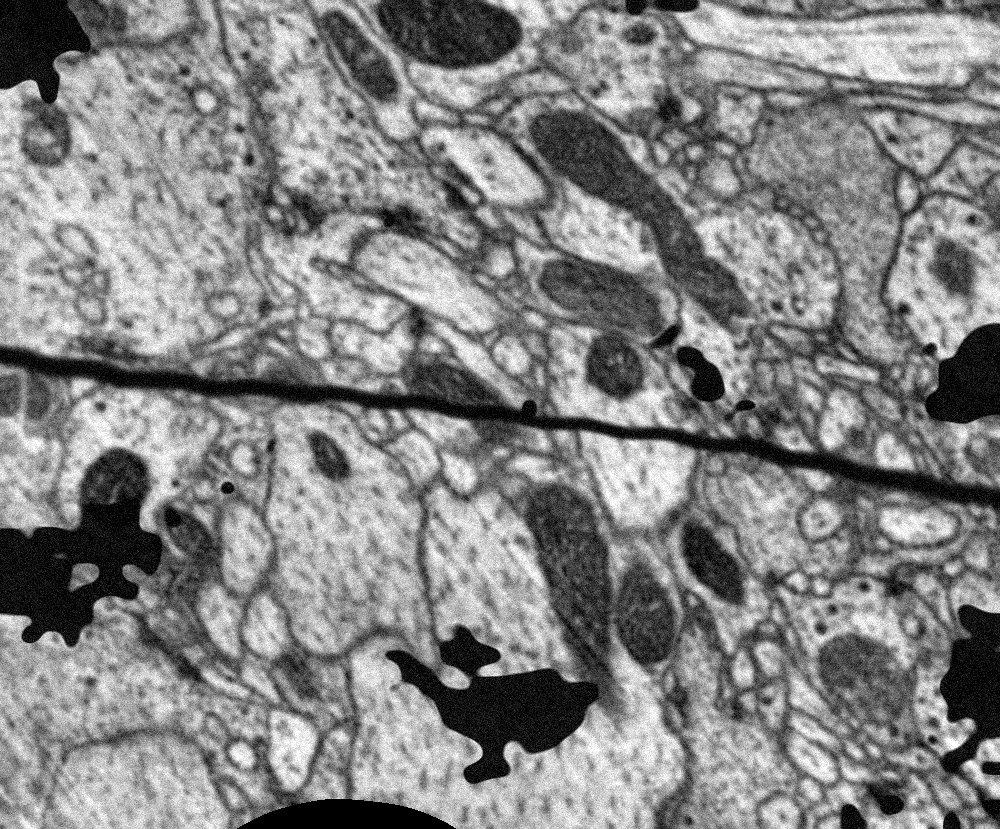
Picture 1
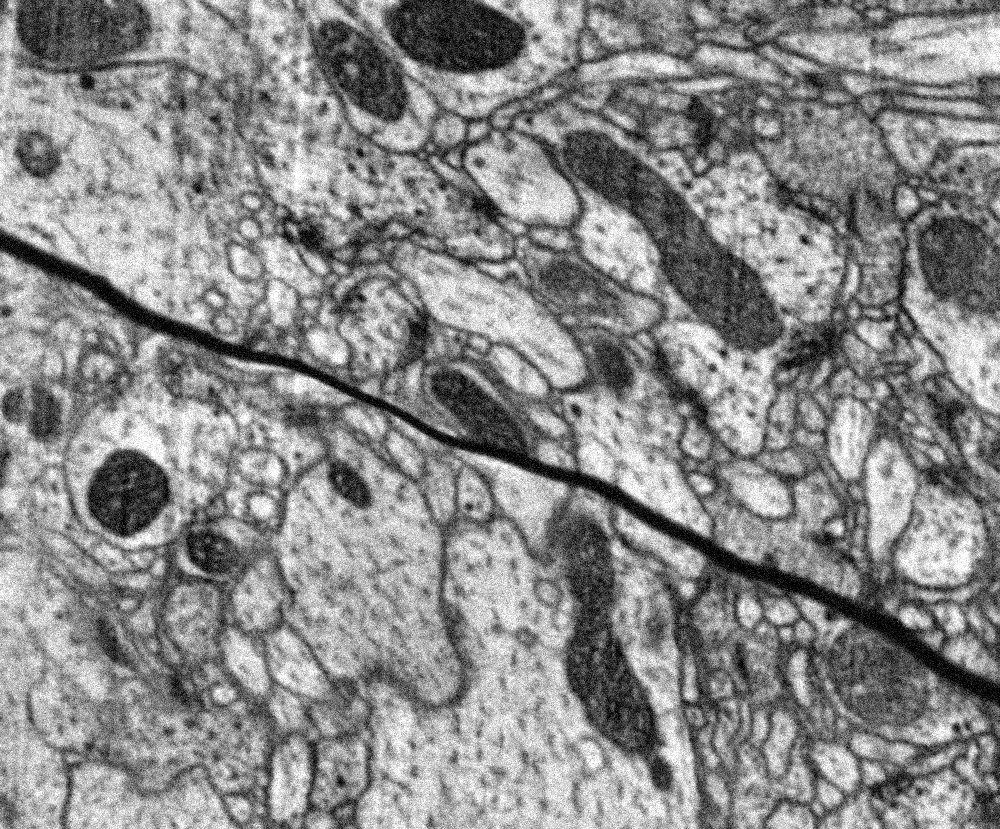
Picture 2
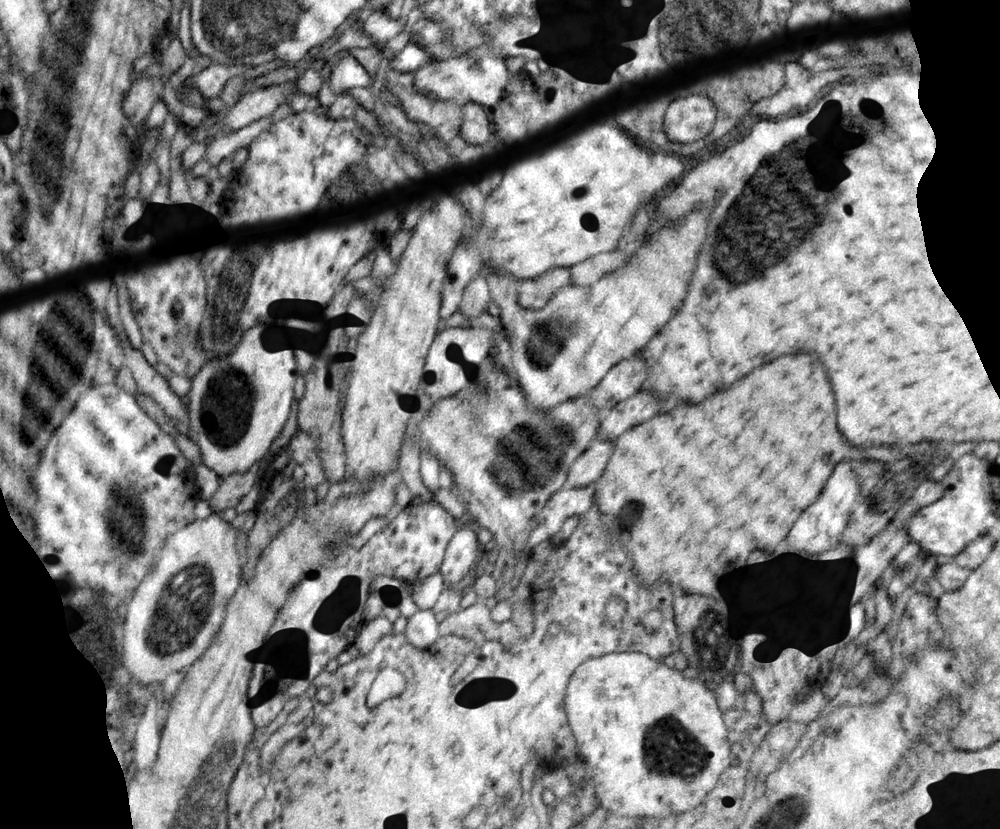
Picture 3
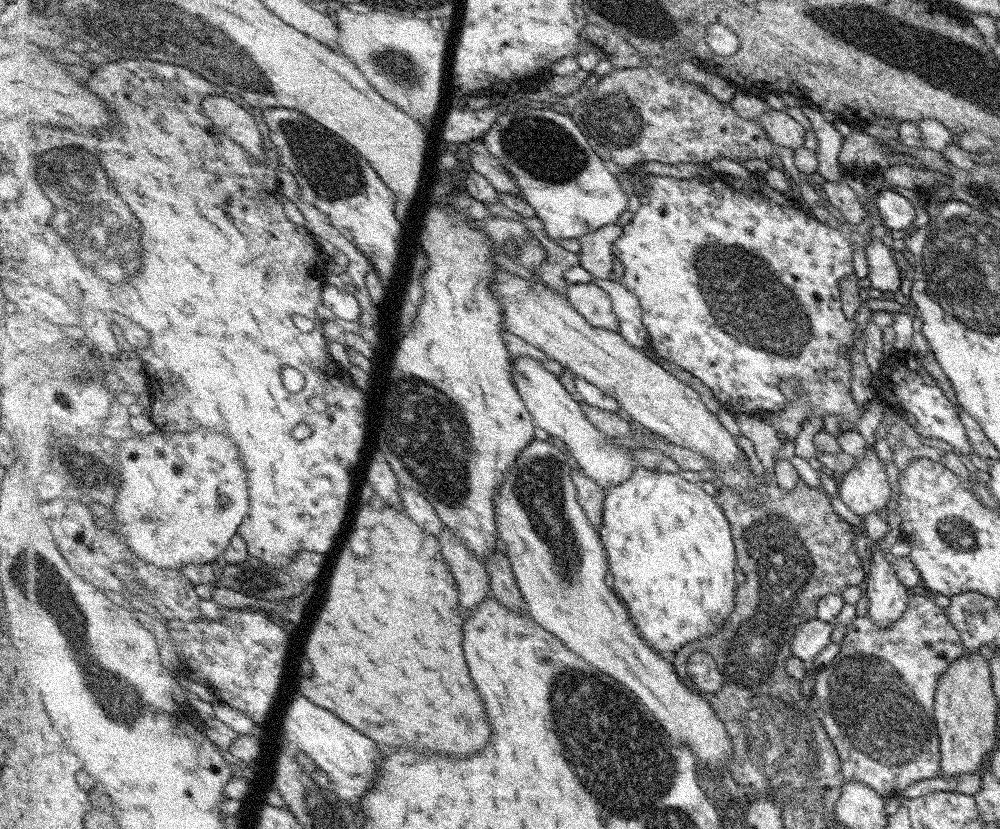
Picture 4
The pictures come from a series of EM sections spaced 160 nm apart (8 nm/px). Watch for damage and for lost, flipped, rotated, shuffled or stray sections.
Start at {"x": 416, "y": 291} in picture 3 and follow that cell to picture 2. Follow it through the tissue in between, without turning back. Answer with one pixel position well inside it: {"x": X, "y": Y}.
{"x": 454, "y": 292}

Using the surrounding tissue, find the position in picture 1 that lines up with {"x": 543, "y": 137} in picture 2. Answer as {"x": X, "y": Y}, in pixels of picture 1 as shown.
{"x": 546, "y": 138}

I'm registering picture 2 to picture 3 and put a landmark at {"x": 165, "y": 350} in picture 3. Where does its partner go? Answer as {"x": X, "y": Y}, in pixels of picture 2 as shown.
{"x": 610, "y": 111}

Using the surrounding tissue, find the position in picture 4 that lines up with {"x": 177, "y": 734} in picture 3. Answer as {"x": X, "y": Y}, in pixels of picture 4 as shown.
{"x": 265, "y": 31}

